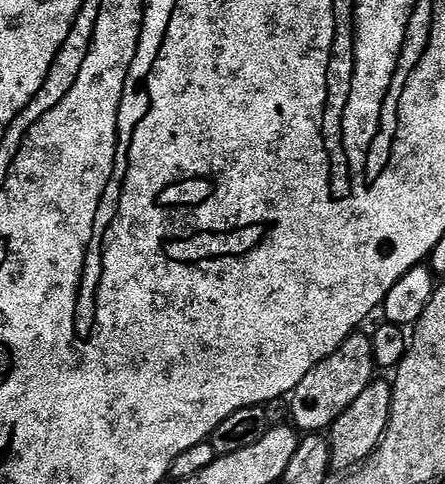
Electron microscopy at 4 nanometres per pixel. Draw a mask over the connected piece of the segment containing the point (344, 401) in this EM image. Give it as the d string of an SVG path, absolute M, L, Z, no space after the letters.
M362 334L349 335L338 346L336 353L317 363L308 373L308 377L304 377L304 381L300 381L300 385L296 385L296 389L290 392L290 415L294 418L293 426L299 432L325 432L337 421L340 413L344 413L344 409L348 409L348 405L352 405L352 401L356 401L356 397L360 397L360 393L364 393L364 389L368 389L368 385L374 382L376 364L372 341L369 334Z

